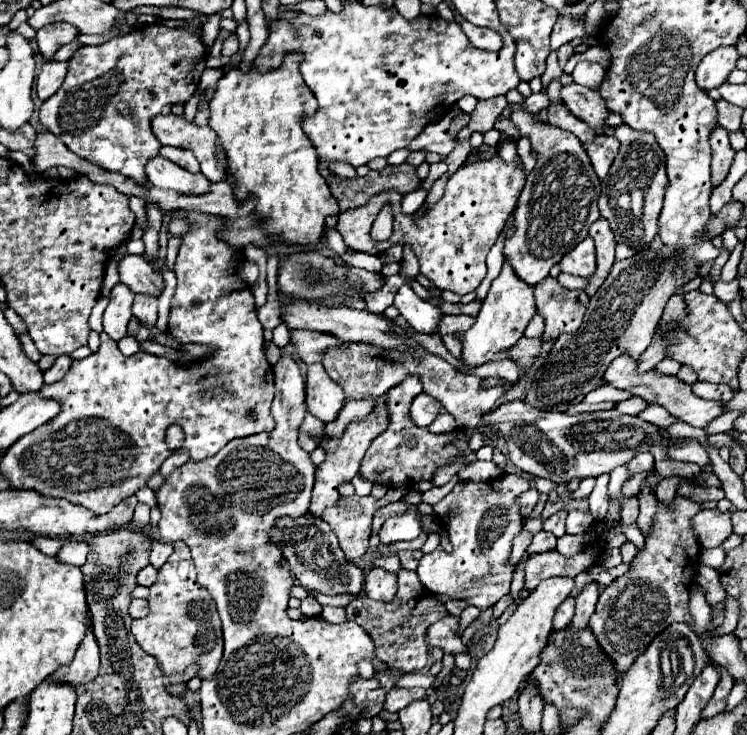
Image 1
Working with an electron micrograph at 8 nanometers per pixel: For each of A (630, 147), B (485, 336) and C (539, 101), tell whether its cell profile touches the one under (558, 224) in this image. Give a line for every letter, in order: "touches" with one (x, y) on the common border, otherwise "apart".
A: touches (598, 199)
B: touches (516, 275)
C: touches (526, 109)

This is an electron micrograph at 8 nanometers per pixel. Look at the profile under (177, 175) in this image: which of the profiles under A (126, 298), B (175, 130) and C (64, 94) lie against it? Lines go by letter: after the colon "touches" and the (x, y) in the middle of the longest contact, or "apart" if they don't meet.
A: apart
B: touches (206, 177)
C: touches (145, 164)

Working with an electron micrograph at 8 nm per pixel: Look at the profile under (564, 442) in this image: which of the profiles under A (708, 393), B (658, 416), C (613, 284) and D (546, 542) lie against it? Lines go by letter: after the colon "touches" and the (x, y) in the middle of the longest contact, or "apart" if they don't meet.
A: apart
B: touches (648, 422)
C: touches (528, 404)
D: apart

